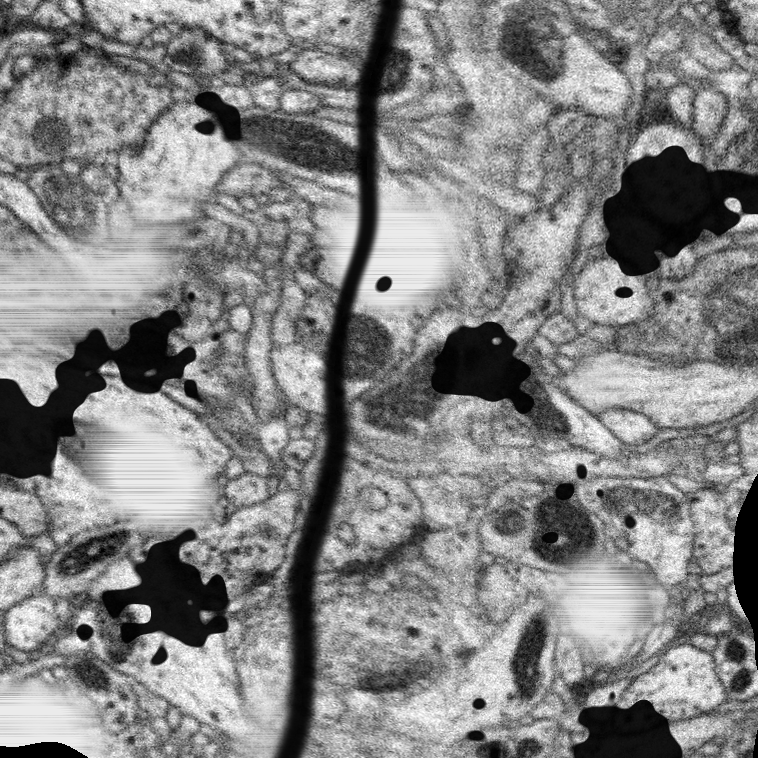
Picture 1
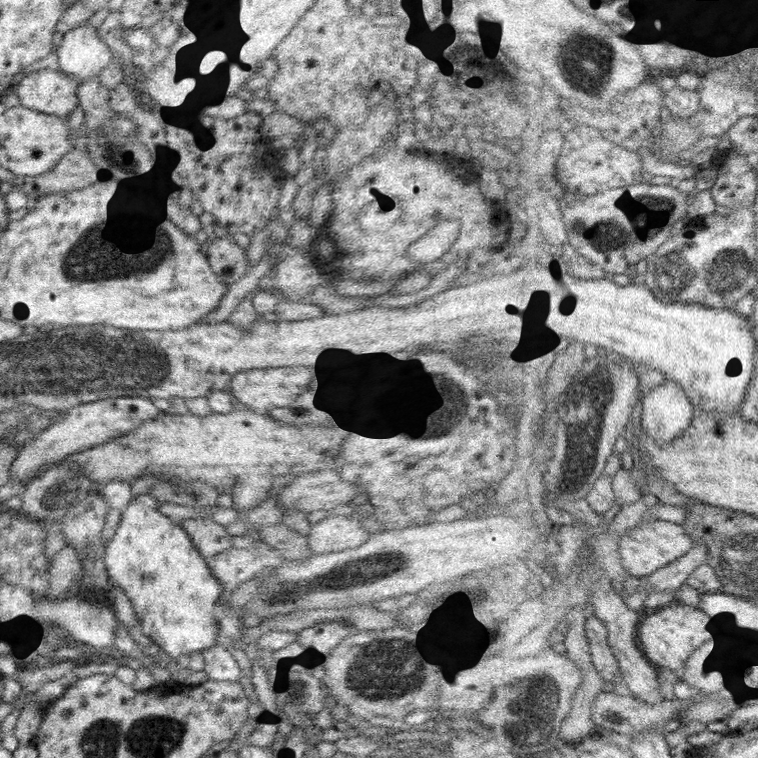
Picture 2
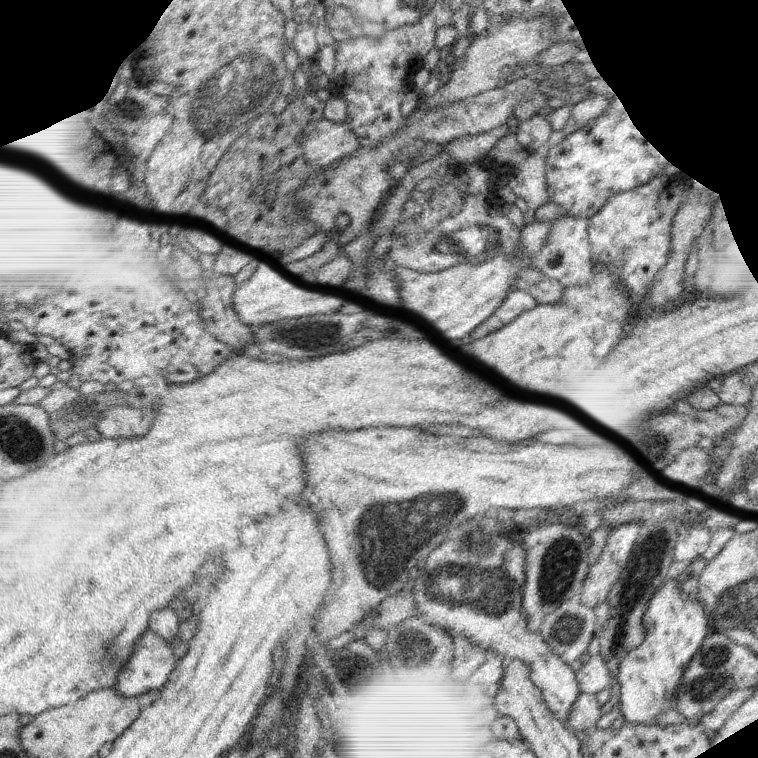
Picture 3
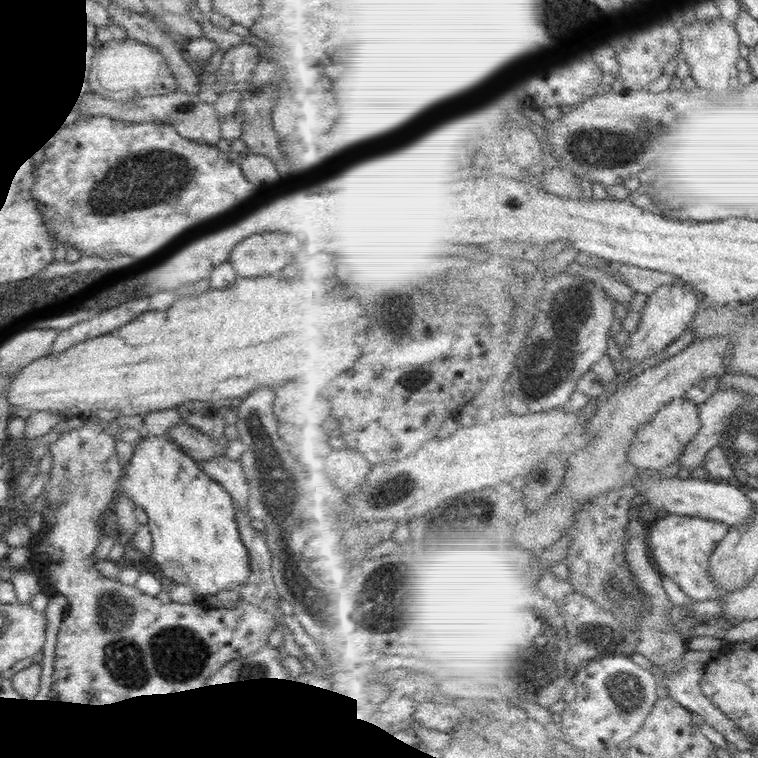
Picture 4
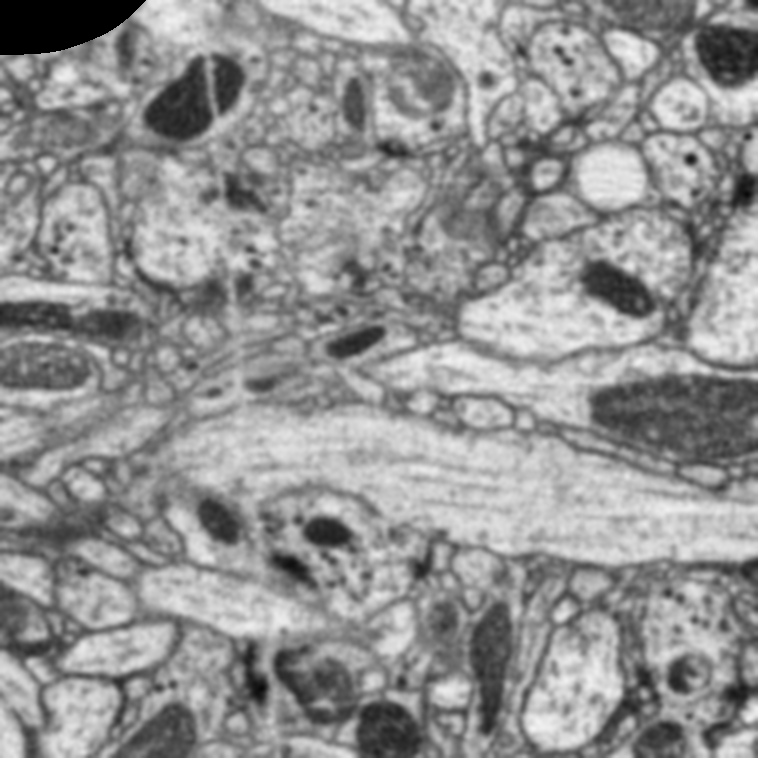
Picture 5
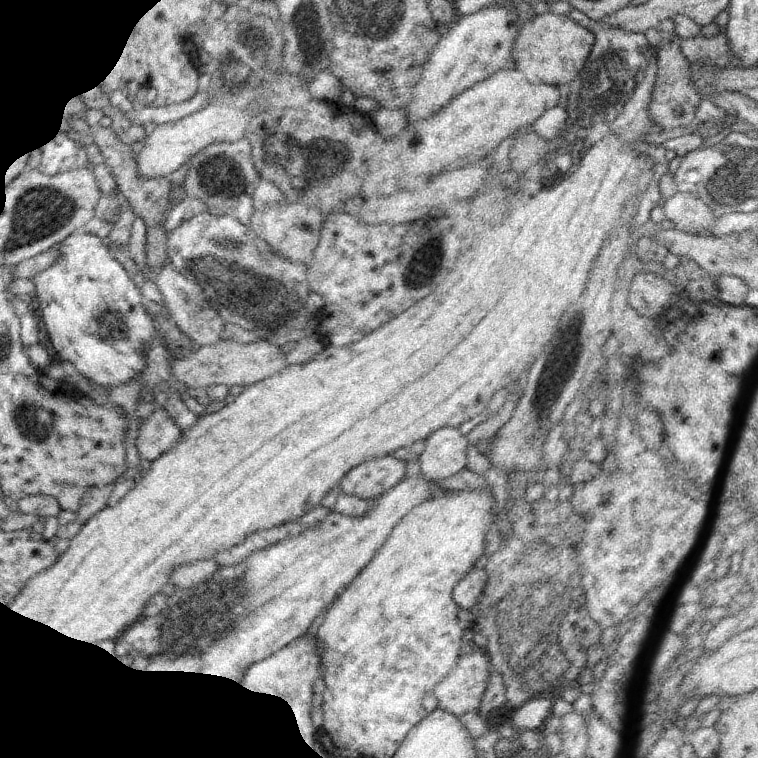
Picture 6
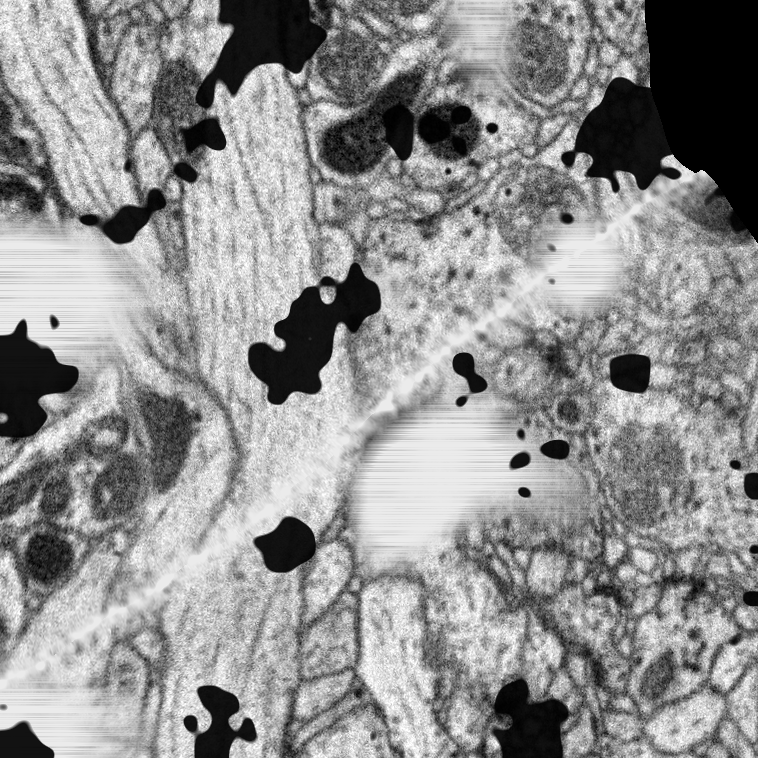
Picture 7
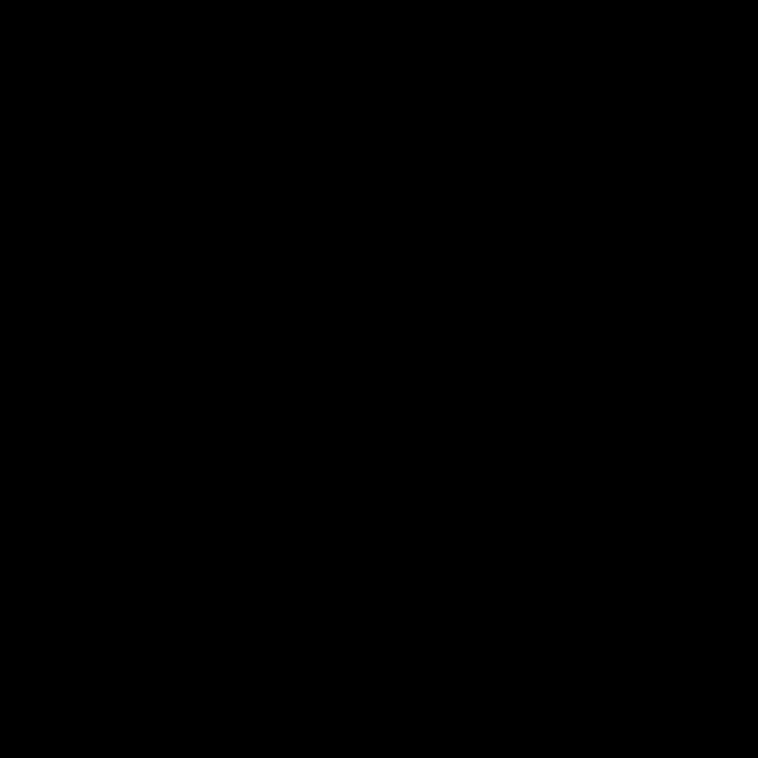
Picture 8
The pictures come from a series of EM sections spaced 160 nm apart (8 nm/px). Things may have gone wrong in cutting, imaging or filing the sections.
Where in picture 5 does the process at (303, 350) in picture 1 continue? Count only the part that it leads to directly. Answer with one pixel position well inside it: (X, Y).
(482, 413)

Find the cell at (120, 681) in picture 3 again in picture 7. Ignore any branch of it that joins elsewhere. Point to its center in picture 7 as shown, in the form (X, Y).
(151, 164)

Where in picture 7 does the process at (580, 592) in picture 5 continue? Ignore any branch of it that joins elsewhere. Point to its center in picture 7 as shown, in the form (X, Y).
(126, 686)

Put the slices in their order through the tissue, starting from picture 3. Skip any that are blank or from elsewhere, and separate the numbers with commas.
3, 7, 6, 5, 4, 2, 1

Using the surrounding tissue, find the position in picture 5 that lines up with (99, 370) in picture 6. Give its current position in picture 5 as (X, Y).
(605, 664)

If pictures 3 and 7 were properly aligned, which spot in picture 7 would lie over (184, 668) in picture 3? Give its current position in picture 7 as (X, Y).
(134, 177)

